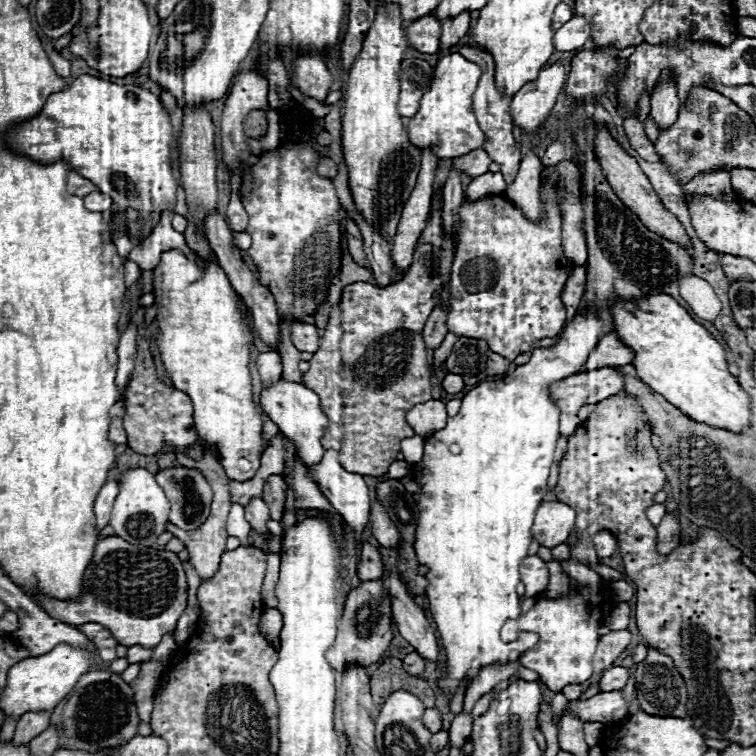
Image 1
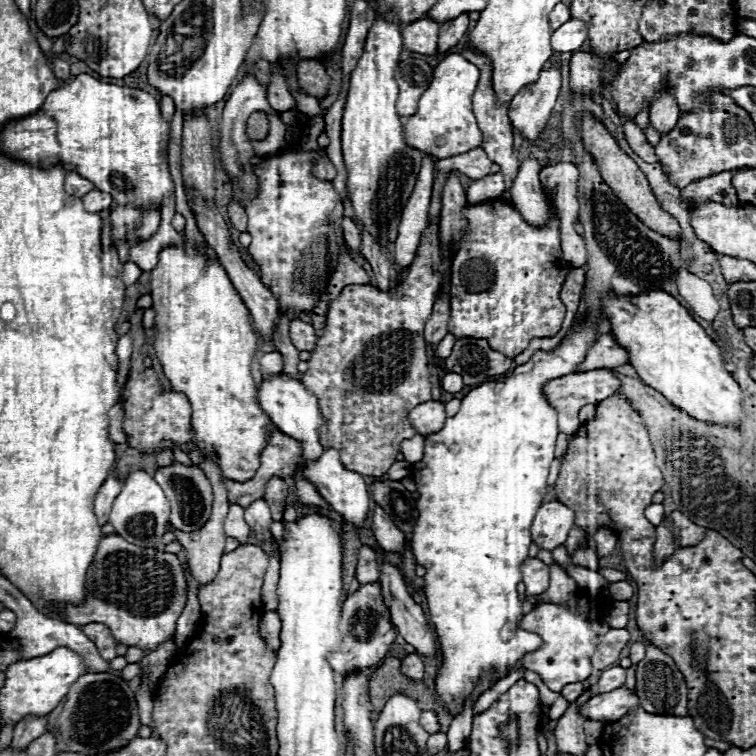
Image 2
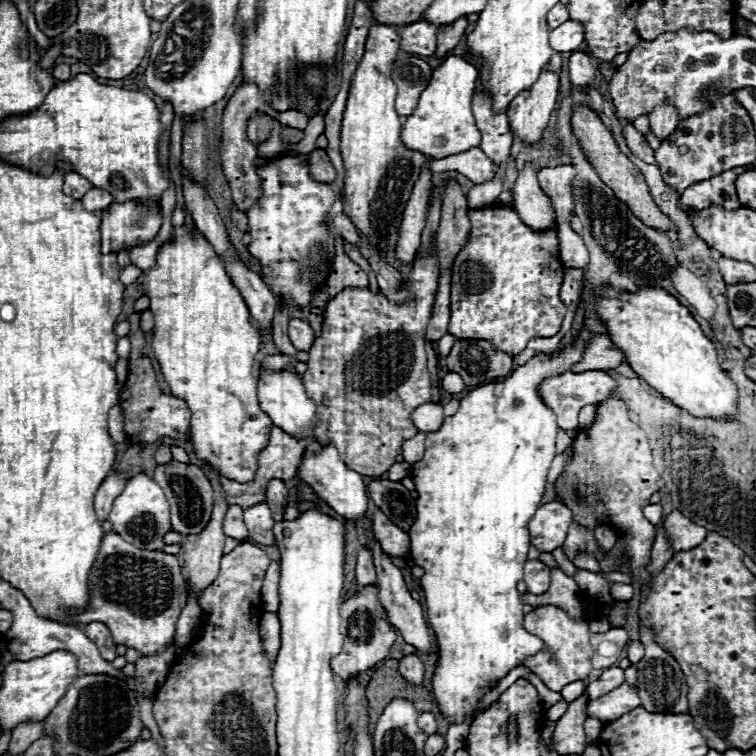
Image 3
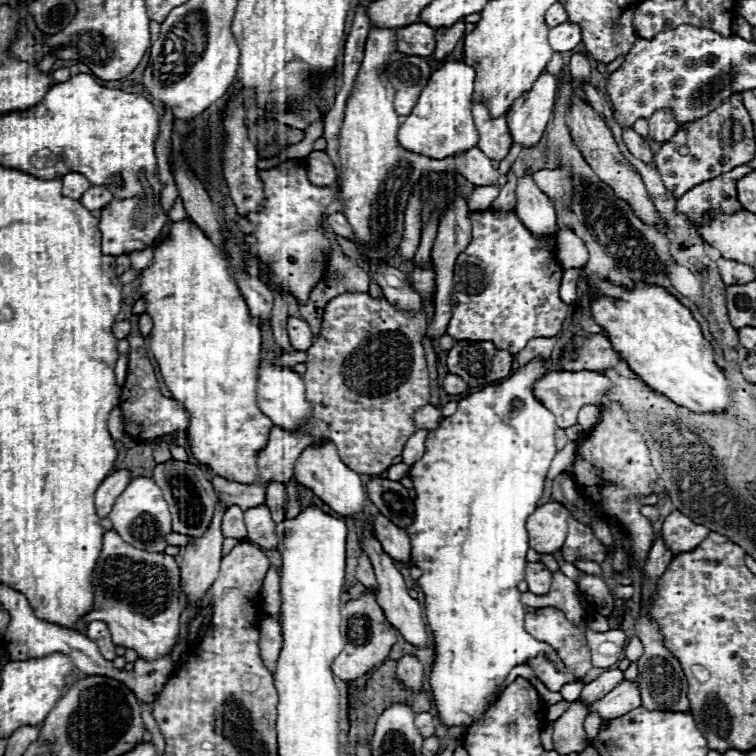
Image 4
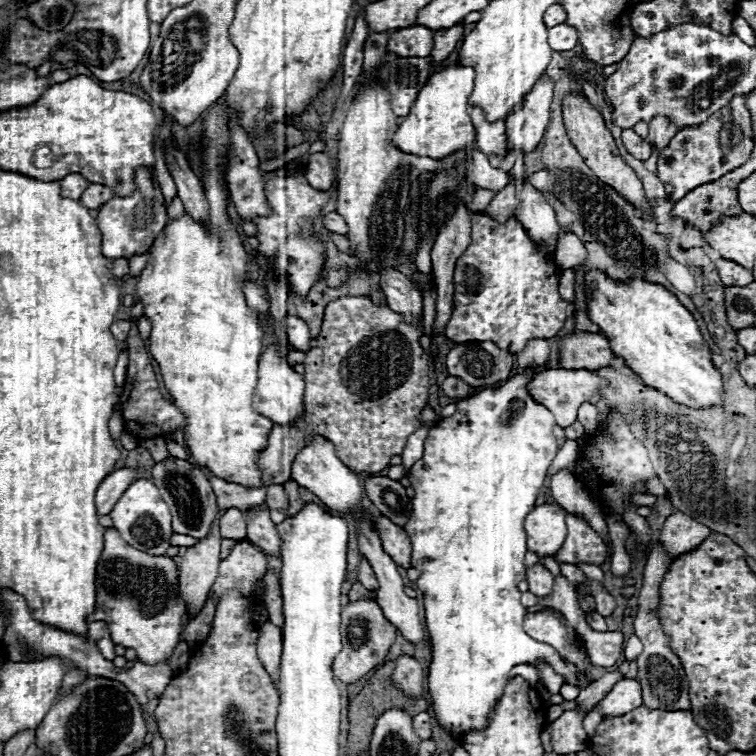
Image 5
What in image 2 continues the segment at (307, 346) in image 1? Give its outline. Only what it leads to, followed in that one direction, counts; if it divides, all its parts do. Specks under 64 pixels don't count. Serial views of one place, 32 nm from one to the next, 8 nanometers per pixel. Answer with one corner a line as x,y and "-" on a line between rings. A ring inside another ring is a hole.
302,320
290,322
290,338
298,350
306,350
306,352
312,352
316,348
316,340
318,340
312,324
306,324

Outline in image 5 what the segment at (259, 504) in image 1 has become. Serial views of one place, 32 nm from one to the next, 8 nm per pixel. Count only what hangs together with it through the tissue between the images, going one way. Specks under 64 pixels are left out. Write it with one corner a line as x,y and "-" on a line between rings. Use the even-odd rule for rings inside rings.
266,508
246,512
248,524
248,540
260,546
268,554
280,554
280,536
276,532
276,524
270,520
270,512

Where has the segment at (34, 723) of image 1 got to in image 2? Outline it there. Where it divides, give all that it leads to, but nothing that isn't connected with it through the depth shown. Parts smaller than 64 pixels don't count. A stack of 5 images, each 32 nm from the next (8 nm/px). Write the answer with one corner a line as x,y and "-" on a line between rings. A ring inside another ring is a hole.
24,716
16,726
14,726
14,738
12,738
12,748
22,750
26,748
38,734
44,734
48,726
48,716

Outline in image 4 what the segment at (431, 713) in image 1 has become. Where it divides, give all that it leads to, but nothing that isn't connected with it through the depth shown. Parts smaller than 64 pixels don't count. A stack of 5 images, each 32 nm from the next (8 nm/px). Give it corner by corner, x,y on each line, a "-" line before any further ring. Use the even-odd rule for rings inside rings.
422,712
416,716
416,726
424,738
434,734
434,716
430,712

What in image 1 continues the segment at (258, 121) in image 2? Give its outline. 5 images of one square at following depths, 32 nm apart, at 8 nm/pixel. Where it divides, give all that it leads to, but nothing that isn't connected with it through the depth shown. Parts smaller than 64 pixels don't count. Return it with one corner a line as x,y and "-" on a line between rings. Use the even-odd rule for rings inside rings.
252,110
244,120
244,132
250,138
258,138
266,134
266,114
262,110

